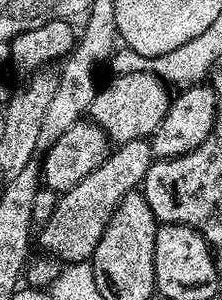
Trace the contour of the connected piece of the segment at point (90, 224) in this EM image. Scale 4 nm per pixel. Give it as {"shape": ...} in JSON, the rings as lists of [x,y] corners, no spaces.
{"shape":[[[145,138],[123,142],[115,152],[107,153],[106,161],[84,176],[80,184],[65,191],[59,197],[56,208],[52,212],[52,220],[40,227],[36,234],[36,242],[43,246],[62,264],[74,262],[89,263],[96,252],[96,244],[100,244],[100,236],[104,236],[104,228],[108,228],[108,220],[112,220],[112,212],[124,200],[128,193],[141,187],[148,168],[152,165],[150,143]]]}

